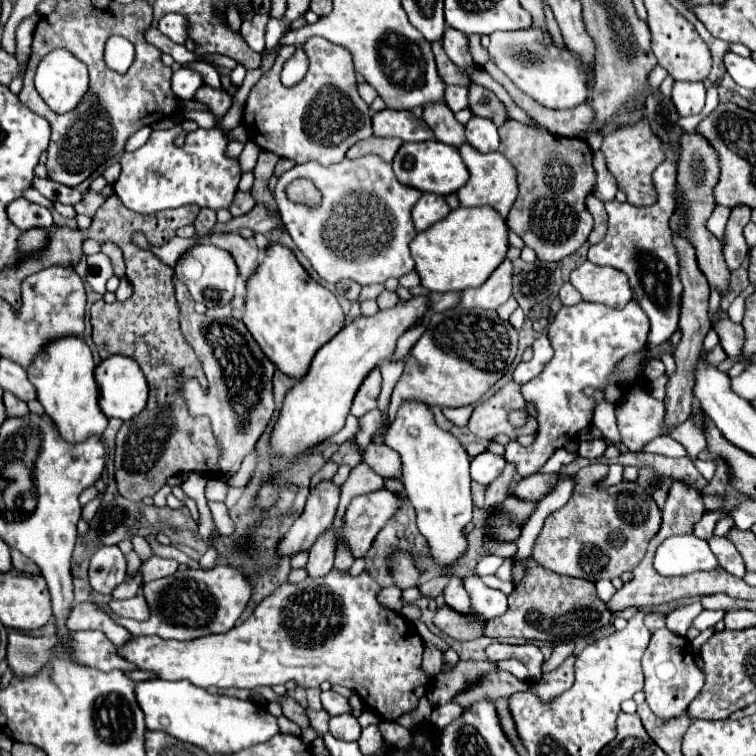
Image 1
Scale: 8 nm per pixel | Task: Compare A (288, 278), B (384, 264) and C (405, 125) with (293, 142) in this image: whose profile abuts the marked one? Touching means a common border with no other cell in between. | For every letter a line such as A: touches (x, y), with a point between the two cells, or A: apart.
A: apart
B: touches (321, 163)
C: touches (371, 124)

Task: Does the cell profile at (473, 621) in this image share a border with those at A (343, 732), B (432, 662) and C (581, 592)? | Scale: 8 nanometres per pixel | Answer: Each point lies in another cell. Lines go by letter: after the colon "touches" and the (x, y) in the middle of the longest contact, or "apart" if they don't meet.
A: apart
B: apart
C: touches (485, 627)

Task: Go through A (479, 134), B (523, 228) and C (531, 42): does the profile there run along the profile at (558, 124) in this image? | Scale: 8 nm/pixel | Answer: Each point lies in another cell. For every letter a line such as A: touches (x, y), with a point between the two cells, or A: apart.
A: apart
B: touches (560, 136)
C: touches (531, 96)

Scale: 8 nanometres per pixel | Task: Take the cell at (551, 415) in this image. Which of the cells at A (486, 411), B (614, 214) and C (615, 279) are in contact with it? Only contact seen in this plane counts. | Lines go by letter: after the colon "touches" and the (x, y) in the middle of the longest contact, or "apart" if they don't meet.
A: touches (522, 394)
B: touches (646, 316)
C: touches (606, 305)

